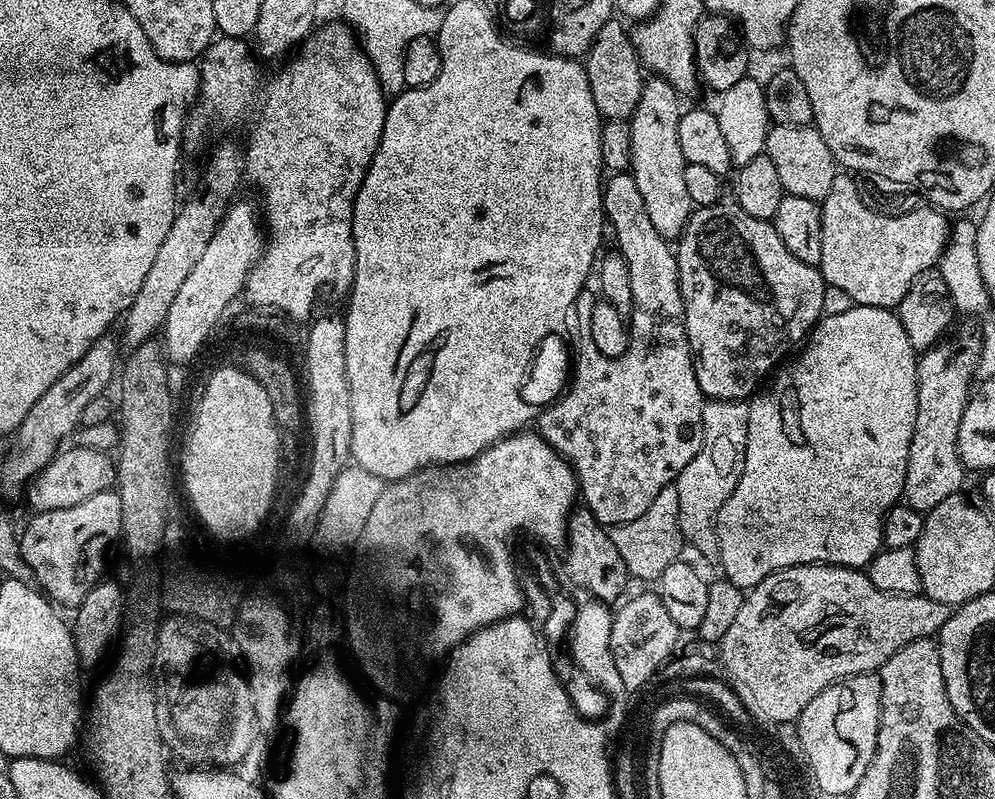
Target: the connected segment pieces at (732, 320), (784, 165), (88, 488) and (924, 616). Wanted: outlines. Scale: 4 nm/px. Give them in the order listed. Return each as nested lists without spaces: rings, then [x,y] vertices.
[[[721,202],[719,204],[711,204],[708,208],[696,208],[691,218],[686,222],[684,233],[675,241],[674,251],[678,262],[678,278],[680,279],[682,302],[684,303],[684,329],[690,342],[698,386],[704,391],[705,397],[710,400],[747,401],[761,387],[765,377],[785,359],[783,356],[792,347],[795,349],[815,328],[817,320],[824,316],[824,311],[822,310],[824,276],[820,273],[817,265],[802,262],[798,258],[794,258],[794,254],[790,254],[790,250],[786,250],[786,242],[782,242],[782,238],[778,238],[778,230],[773,226],[771,220],[750,218],[750,214],[746,214],[746,210],[742,210],[739,204],[735,202],[729,202],[729,204]]]
[[[772,124],[768,130],[764,155],[774,162],[778,170],[778,179],[782,182],[785,193],[798,198],[810,198],[823,202],[826,194],[830,194],[830,185],[838,175],[836,159],[830,154],[830,146],[822,138],[822,134],[814,126],[782,126]]]
[[[65,447],[56,453],[56,457],[44,467],[31,483],[28,500],[32,503],[31,511],[49,512],[66,506],[78,506],[99,492],[109,491],[116,479],[116,466],[113,457],[107,451],[94,448]]]
[[[799,564],[793,568],[783,568],[770,574],[745,595],[742,610],[738,610],[738,614],[734,617],[734,623],[730,626],[730,630],[726,630],[726,634],[718,645],[719,661],[726,680],[734,683],[736,687],[741,687],[737,696],[746,710],[756,709],[757,715],[760,715],[764,724],[790,723],[799,720],[802,710],[806,710],[806,706],[810,706],[810,702],[814,702],[814,698],[818,698],[818,694],[822,694],[822,690],[826,690],[830,685],[837,684],[847,676],[879,673],[881,666],[891,656],[898,654],[898,650],[902,650],[902,646],[915,640],[927,640],[935,637],[946,622],[949,611],[949,605],[934,602],[934,598],[923,594],[903,596],[902,594],[890,594],[886,590],[878,590],[878,586],[874,586],[874,582],[870,582],[867,571],[858,568],[847,568],[837,564]]]

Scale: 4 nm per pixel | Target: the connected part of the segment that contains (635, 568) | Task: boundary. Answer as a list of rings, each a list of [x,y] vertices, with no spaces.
[[[667,484],[650,502],[650,510],[642,514],[634,522],[614,524],[608,528],[614,546],[618,546],[618,554],[622,554],[622,562],[626,562],[626,570],[633,581],[659,581],[662,570],[675,560],[681,559],[682,537],[680,535],[680,515],[678,514],[678,490],[675,484]]]

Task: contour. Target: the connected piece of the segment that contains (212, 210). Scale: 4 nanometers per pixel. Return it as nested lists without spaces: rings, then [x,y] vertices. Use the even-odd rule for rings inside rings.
[[[220,144],[213,150],[212,157],[204,168],[204,188],[198,189],[185,204],[183,201],[177,207],[174,222],[170,222],[170,231],[166,238],[162,238],[162,246],[158,246],[158,254],[146,274],[146,279],[142,281],[142,287],[138,294],[134,294],[134,302],[130,302],[122,317],[125,349],[134,349],[161,331],[182,282],[186,282],[190,270],[194,270],[194,265],[202,259],[206,245],[210,238],[214,238],[216,229],[220,227],[221,220],[233,203],[232,194],[243,179],[243,170],[244,158],[240,146]]]

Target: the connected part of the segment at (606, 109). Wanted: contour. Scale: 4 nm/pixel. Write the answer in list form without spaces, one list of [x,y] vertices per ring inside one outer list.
[[[613,18],[605,22],[602,30],[598,30],[596,40],[586,53],[583,61],[584,73],[590,82],[590,94],[594,98],[594,106],[598,106],[604,120],[631,121],[634,110],[638,106],[638,98],[642,98],[645,69],[640,63],[636,47],[632,45],[629,29],[619,24],[619,19]]]

